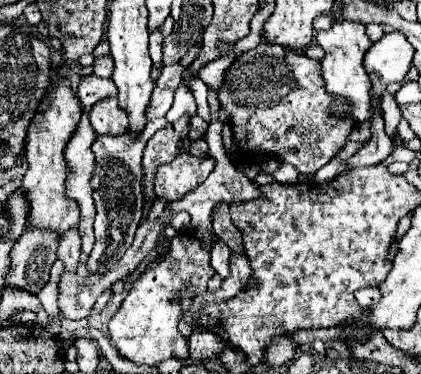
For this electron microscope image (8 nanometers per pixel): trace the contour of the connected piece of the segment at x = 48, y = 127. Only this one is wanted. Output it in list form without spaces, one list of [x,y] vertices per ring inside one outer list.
[[[55,75],[55,77],[59,81],[57,81],[57,89],[53,89],[53,105],[45,109],[45,129],[41,129],[41,133],[27,133],[29,141],[27,141],[25,157],[29,161],[29,171],[23,177],[21,191],[29,203],[27,227],[51,229],[57,231],[59,237],[63,237],[69,229],[79,225],[79,209],[77,205],[73,205],[73,201],[65,197],[67,165],[63,153],[81,117],[81,103],[77,101],[77,95],[71,91],[71,87],[63,81],[63,75]]]

